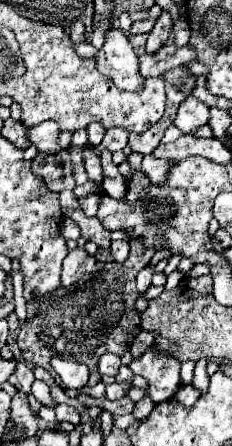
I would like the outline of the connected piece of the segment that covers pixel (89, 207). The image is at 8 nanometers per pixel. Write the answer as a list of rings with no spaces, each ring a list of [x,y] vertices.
[[[95,190],[95,192],[79,198],[79,206],[85,212],[85,216],[95,216],[95,212],[97,212],[97,196],[99,194],[101,194],[101,190]]]

